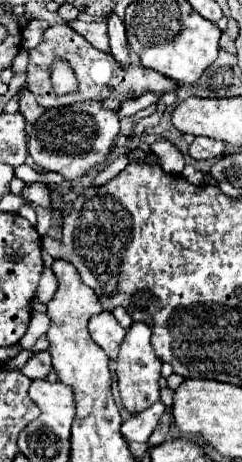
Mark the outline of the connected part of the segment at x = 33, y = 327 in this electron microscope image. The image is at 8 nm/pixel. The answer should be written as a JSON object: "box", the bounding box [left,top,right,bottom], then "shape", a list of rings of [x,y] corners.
{"box":[18,311,50,351],"shape":[[[34,311],[34,313],[32,313],[32,319],[30,319],[30,327],[28,327],[26,335],[24,335],[24,337],[20,339],[20,343],[18,343],[20,351],[22,351],[22,349],[30,349],[30,347],[38,341],[38,337],[46,335],[48,327],[50,327],[50,319],[48,319],[48,315],[46,315],[46,313],[38,313],[38,311]]]}

